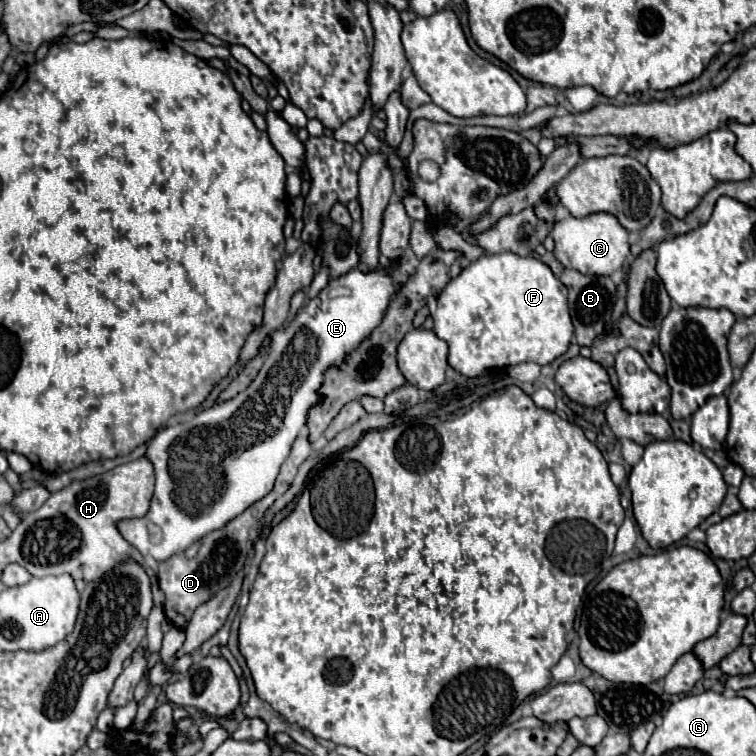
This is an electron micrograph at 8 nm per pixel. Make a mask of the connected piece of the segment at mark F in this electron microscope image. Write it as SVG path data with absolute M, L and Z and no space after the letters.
M512 252L482 254L470 262L454 280L446 284L438 296L438 308L434 312L434 334L448 342L448 364L466 378L484 374L486 370L508 368L520 362L536 362L540 366L550 364L562 356L572 338L572 320L566 304L566 286L552 274L552 270L534 256L518 256Z

